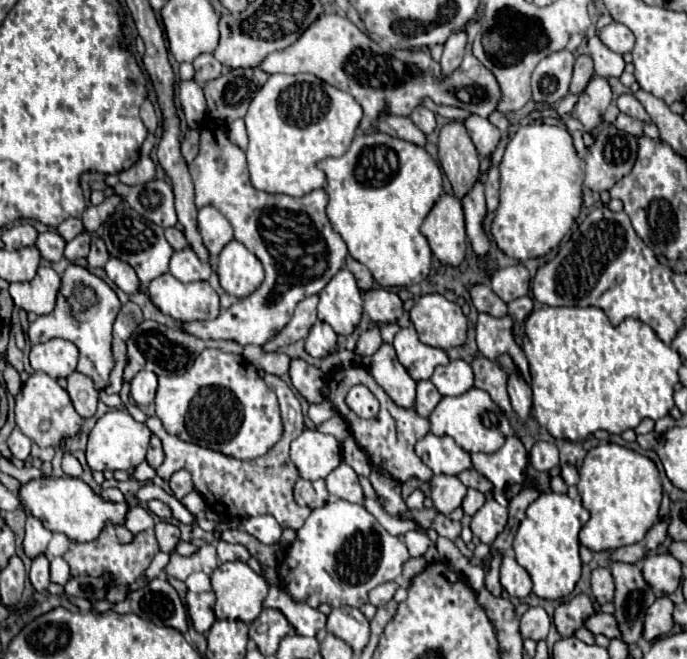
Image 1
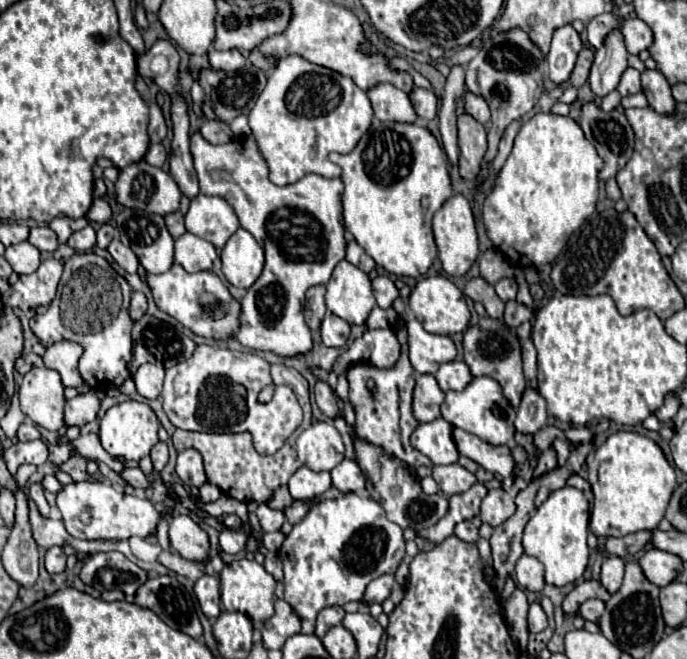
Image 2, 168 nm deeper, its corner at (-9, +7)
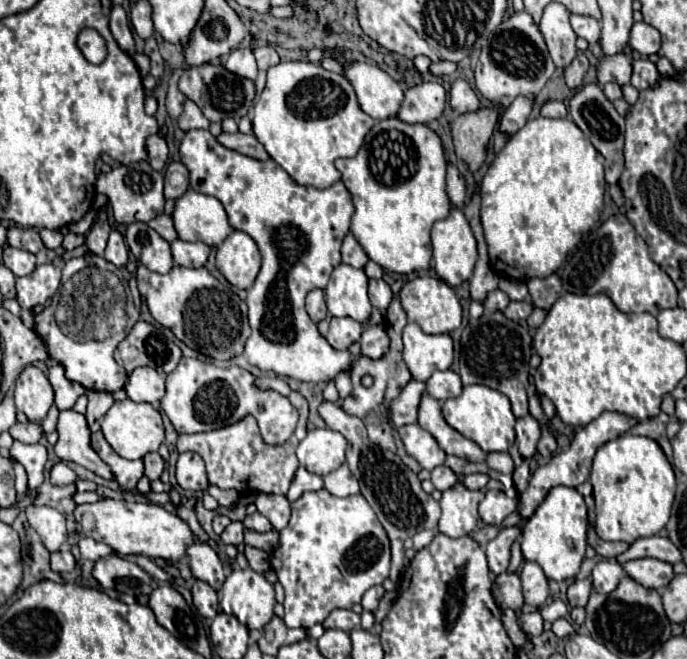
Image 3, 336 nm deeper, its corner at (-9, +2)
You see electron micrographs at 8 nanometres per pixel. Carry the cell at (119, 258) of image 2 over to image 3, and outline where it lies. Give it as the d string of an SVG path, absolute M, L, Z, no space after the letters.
M112 230L110 232L108 246L104 250L104 258L108 262L112 262L114 266L118 266L118 268L126 266L126 262L128 262L128 246L124 242L124 236L118 230Z

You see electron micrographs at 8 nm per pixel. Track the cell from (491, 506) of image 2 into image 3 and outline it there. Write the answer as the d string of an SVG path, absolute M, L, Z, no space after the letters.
M488 490L484 500L478 504L478 514L484 524L502 524L508 514L516 508L516 500L510 500L502 490Z

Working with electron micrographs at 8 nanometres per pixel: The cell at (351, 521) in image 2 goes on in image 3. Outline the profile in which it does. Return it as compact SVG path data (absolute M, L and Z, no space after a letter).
M322 488L318 492L304 492L298 500L290 502L290 508L290 522L284 530L280 530L280 542L270 558L270 566L286 594L284 624L288 628L310 628L324 622L324 618L336 608L352 608L352 604L362 600L370 586L382 584L388 578L390 540L362 494L338 498Z

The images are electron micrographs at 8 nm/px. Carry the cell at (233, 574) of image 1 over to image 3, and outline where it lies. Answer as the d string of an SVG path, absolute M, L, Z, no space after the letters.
M232 568L220 592L219 612L234 614L246 628L262 630L274 616L274 588L252 568Z

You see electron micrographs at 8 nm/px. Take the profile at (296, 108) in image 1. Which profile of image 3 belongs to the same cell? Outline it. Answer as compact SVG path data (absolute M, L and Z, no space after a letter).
M280 62L270 68L266 88L254 106L252 118L254 134L270 158L278 162L294 178L294 182L314 188L328 188L340 180L340 172L334 168L334 160L354 156L372 124L374 120L360 110L350 82L342 74L328 72L312 62Z

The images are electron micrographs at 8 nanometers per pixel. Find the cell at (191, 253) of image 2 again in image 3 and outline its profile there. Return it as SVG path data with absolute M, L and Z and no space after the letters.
M174 240L172 244L172 256L174 262L180 266L188 266L188 268L200 268L206 264L208 260L208 252L210 248L202 242L184 242L184 240Z

